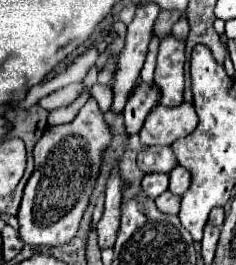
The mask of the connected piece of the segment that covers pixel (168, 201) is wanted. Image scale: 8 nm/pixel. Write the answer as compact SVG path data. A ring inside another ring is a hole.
M167 190L167 194L161 194L159 198L155 198L155 204L165 214L179 214L179 210L181 210L181 196L175 196L175 194L171 194Z

